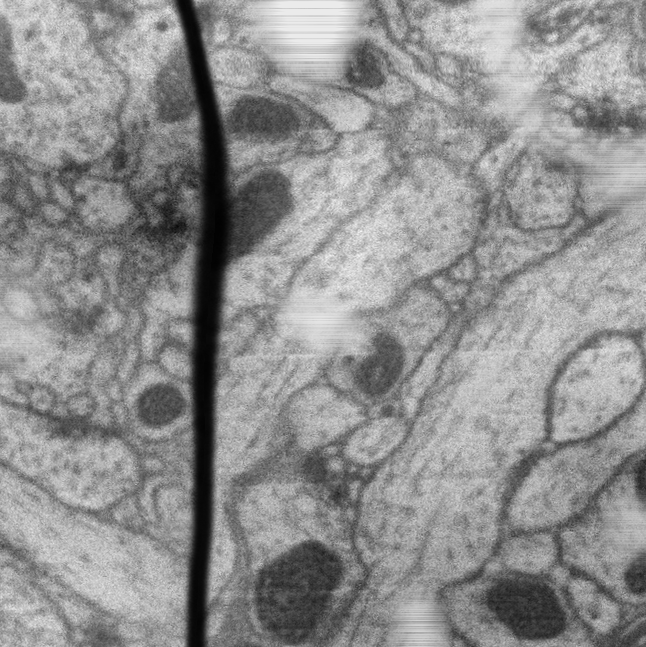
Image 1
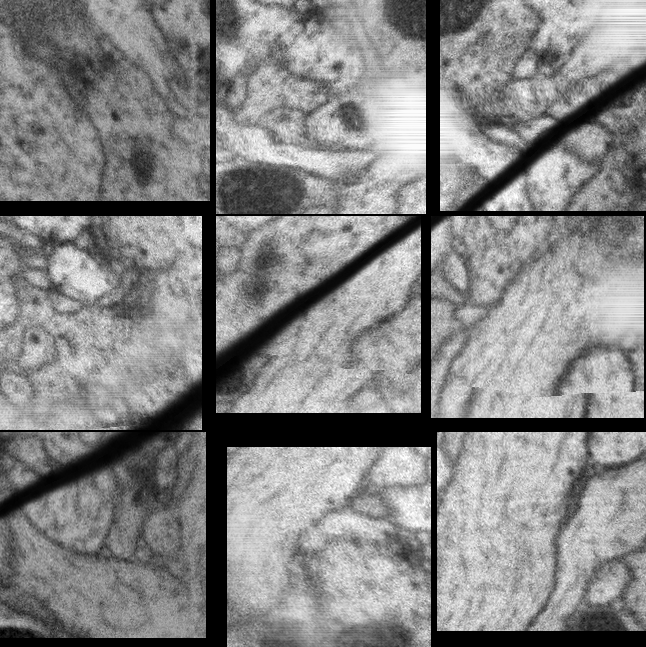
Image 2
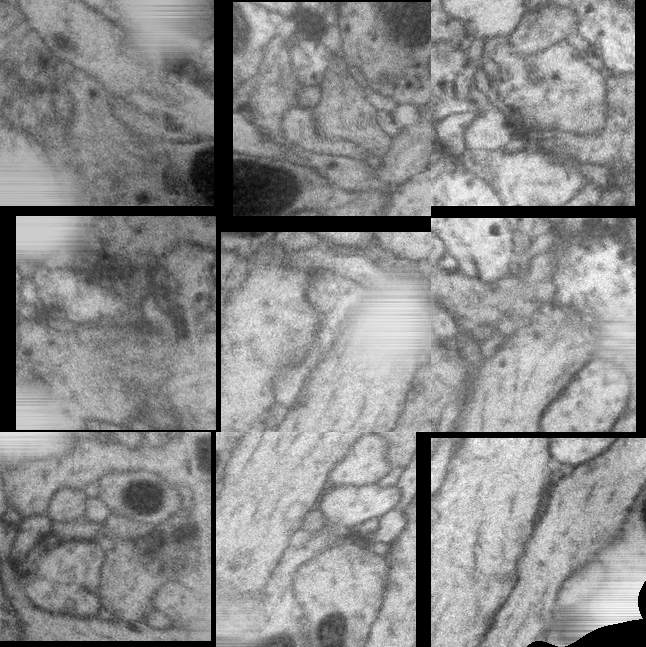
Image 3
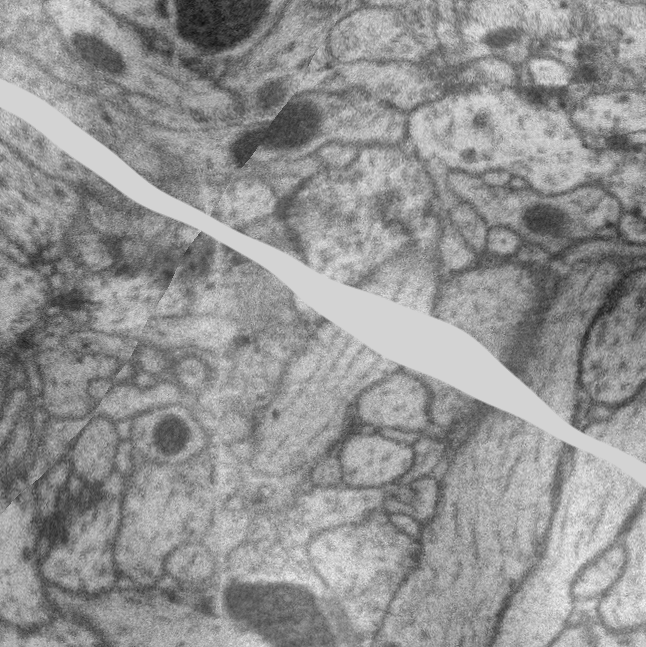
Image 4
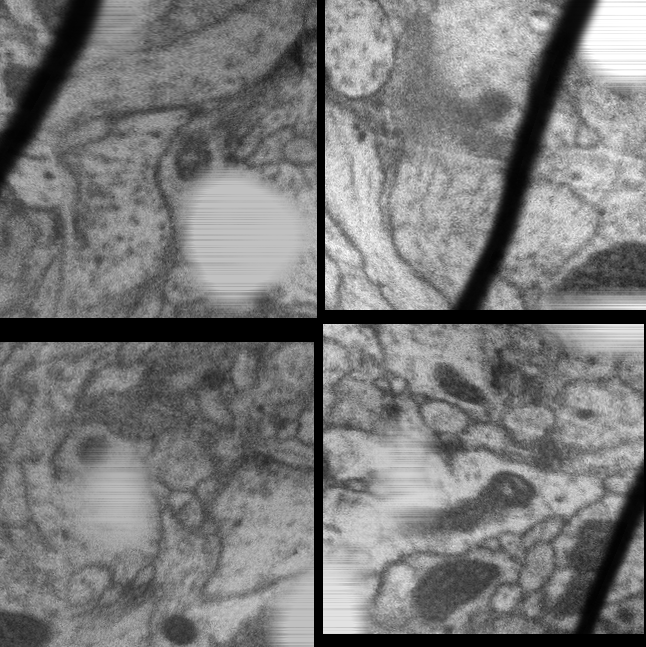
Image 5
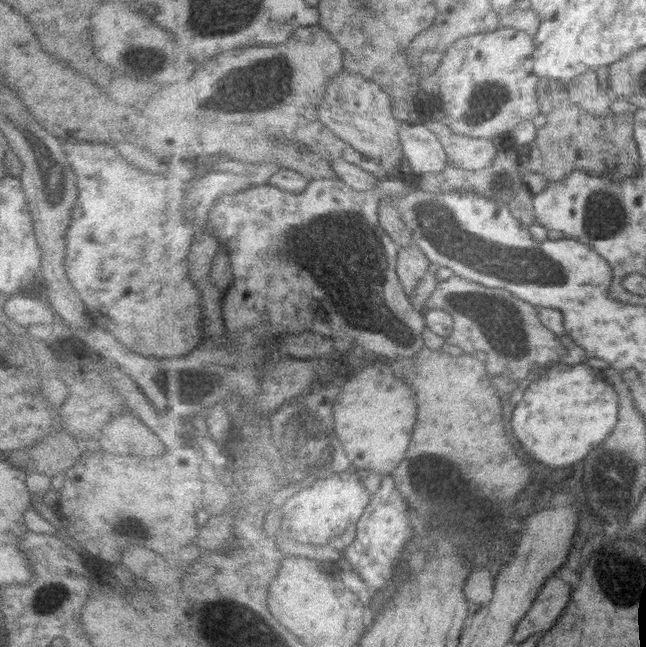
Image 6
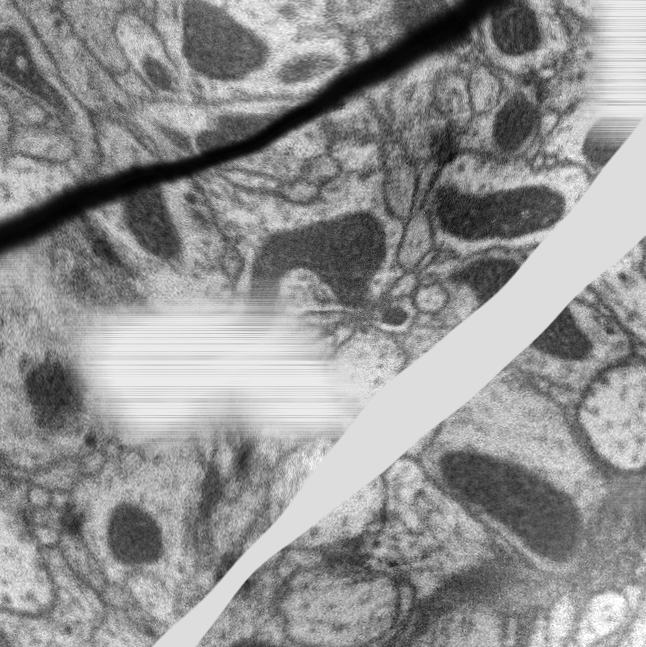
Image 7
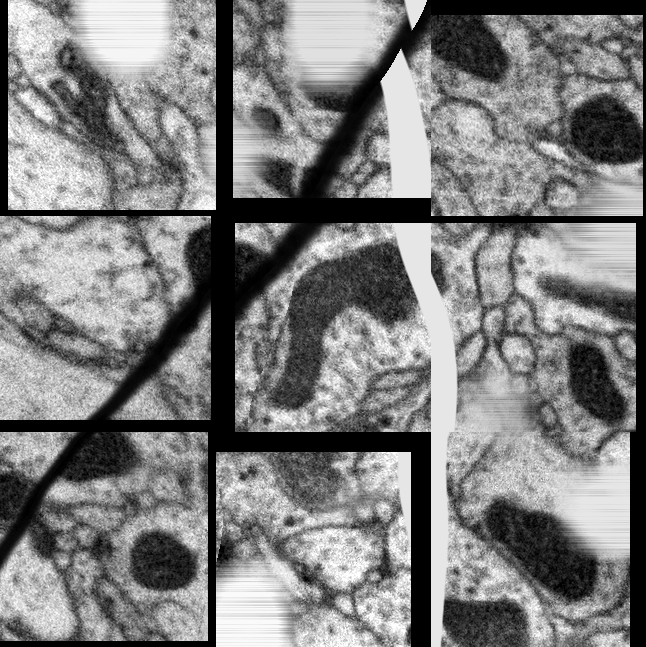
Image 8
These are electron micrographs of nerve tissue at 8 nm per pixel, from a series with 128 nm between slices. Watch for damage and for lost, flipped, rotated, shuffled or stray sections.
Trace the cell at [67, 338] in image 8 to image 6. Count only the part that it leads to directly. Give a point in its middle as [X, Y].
[24, 311]

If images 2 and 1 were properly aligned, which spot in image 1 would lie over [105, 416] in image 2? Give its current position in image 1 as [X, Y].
[125, 337]

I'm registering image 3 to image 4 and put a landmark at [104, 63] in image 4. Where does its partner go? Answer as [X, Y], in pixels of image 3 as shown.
[81, 58]

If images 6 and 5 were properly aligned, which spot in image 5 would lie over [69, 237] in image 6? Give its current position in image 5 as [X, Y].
[163, 200]

